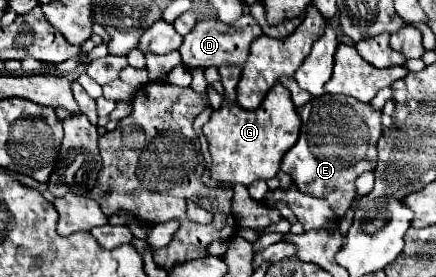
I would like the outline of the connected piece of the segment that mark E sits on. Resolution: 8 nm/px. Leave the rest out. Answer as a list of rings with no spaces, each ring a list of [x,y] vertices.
[[[324,93],[298,107],[298,115],[302,119],[300,139],[284,155],[280,169],[292,177],[298,191],[326,199],[340,217],[340,213],[350,209],[350,201],[356,195],[356,177],[376,167],[376,141],[382,135],[382,113],[374,111],[370,103]]]

